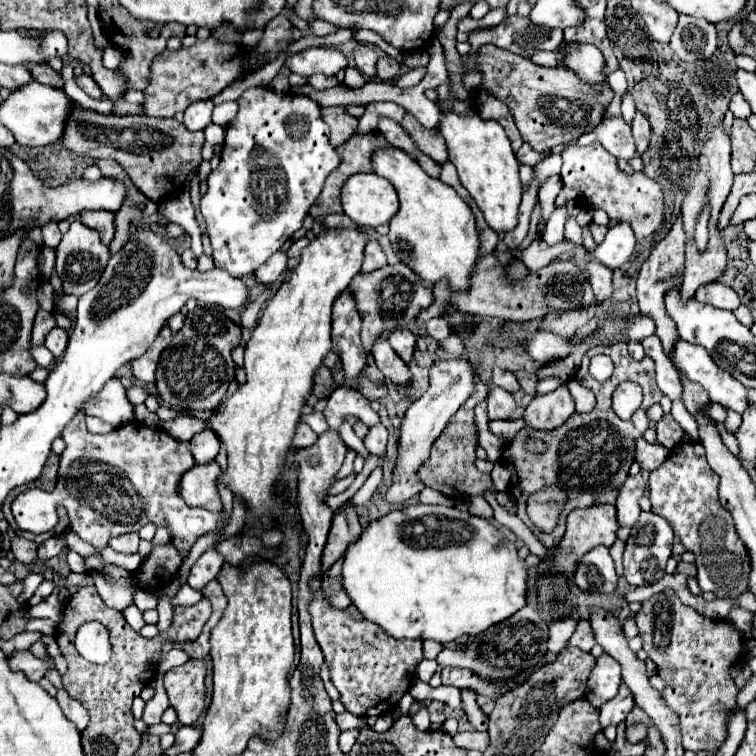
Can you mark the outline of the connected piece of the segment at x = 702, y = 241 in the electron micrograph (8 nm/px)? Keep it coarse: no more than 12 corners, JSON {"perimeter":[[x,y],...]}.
{"perimeter":[[708,209],[702,211],[696,227],[696,245],[708,243]]}

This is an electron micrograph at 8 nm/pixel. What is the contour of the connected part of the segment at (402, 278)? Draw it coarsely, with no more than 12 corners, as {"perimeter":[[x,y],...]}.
{"perimeter":[[404,263],[358,273],[350,293],[366,353],[412,329],[432,289]]}

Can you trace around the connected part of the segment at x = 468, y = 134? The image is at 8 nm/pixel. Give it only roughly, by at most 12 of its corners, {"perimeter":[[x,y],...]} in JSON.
{"perimeter":[[476,111],[442,115],[460,183],[496,233],[522,185],[506,131]]}

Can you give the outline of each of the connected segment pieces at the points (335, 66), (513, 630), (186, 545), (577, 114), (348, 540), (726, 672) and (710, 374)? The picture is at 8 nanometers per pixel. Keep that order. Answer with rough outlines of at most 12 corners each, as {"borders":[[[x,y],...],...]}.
{"borders":[[[314,47],[288,57],[292,73],[336,75],[350,63],[338,49]],[[534,607],[446,647],[440,667],[504,679],[538,667],[548,623]],[[64,429],[52,493],[96,549],[146,523],[186,559],[230,515],[188,507],[190,443]],[[480,49],[482,85],[534,151],[592,131],[614,97],[566,67]],[[350,503],[336,513],[322,561],[326,571],[362,527]],[[674,591],[634,619],[684,749],[716,751],[740,633]],[[678,341],[672,363],[712,403],[744,413],[748,389],[700,345]]]}

